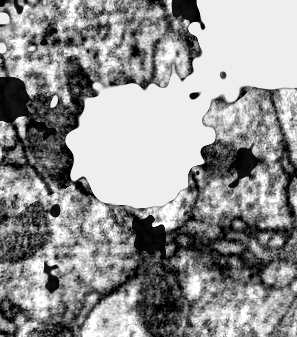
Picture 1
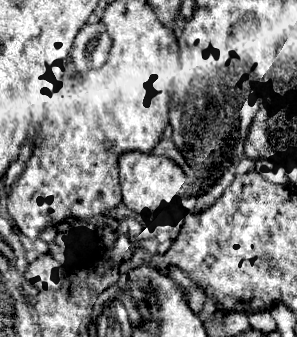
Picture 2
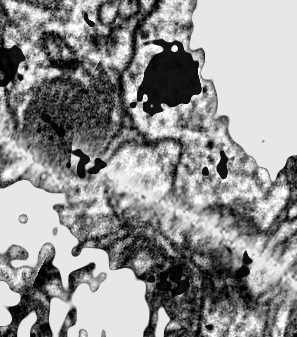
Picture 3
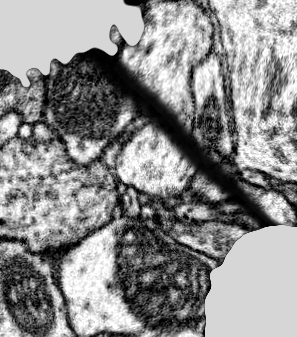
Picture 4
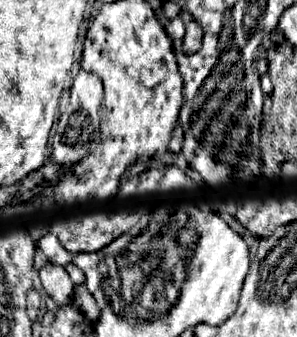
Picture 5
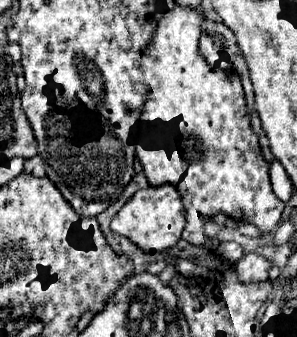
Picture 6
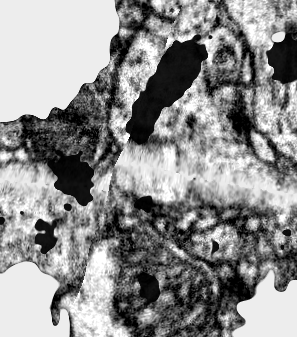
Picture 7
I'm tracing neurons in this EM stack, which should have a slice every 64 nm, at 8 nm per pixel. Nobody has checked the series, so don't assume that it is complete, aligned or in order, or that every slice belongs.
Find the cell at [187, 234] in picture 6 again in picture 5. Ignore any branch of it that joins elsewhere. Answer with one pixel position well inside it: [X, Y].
[140, 105]

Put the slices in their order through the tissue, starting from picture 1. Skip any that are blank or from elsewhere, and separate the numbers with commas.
1, 6, 2, 3, 7, 4, 5

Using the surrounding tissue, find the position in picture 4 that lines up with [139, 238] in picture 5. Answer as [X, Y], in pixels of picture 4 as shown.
[166, 246]

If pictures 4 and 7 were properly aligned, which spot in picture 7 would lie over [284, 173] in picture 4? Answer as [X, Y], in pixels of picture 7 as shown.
[289, 141]

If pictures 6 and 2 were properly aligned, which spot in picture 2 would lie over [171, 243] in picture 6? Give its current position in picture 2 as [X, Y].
[132, 213]

